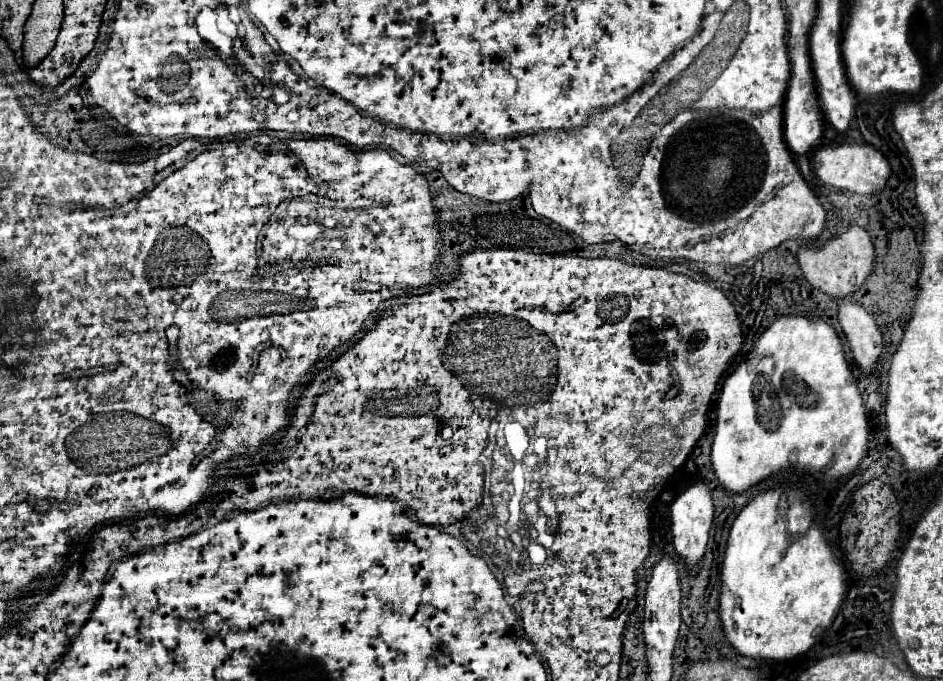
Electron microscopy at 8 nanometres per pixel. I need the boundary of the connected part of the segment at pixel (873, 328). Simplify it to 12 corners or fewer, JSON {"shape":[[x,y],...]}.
{"shape":[[852,297],[838,299],[838,321],[854,361],[872,375],[884,353],[874,317]]}

